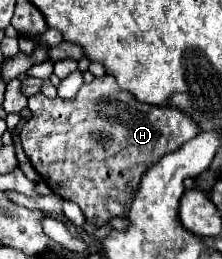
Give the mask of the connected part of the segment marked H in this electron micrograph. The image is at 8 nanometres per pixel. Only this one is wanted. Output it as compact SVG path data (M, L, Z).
M113 76L93 78L71 100L47 98L39 92L29 98L29 110L33 116L19 132L27 158L51 192L79 204L87 222L95 226L123 216L141 174L199 132L181 110L147 106L121 90Z

